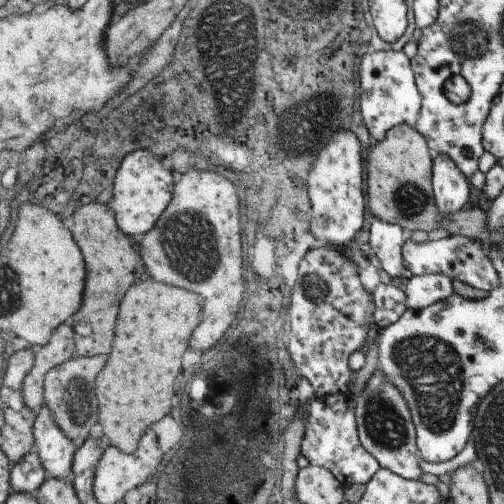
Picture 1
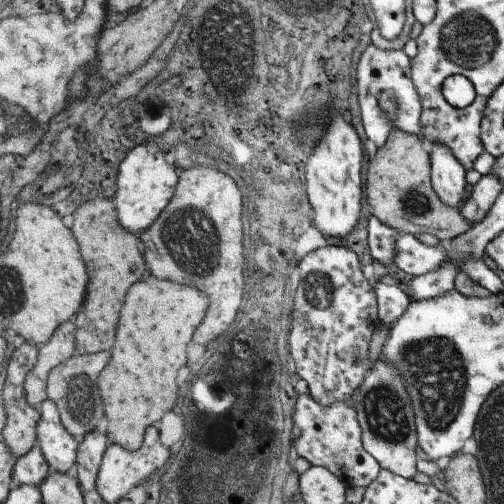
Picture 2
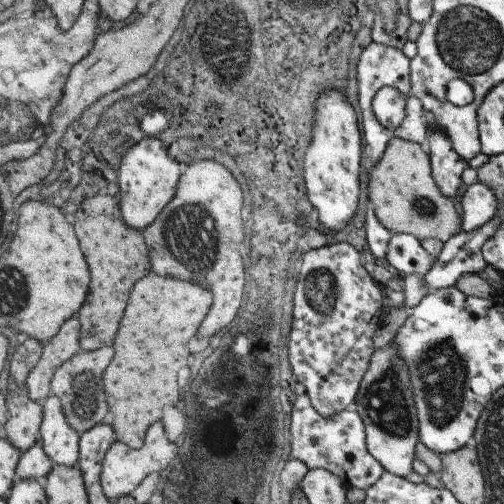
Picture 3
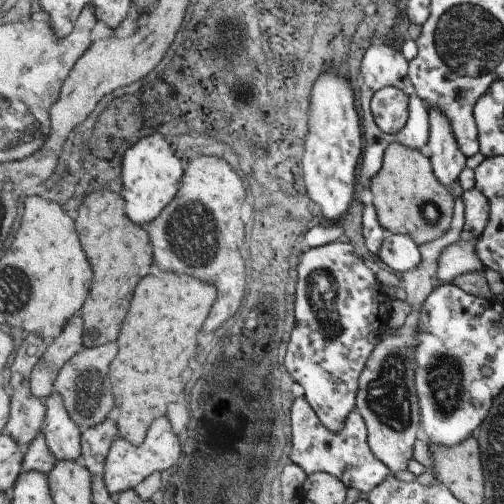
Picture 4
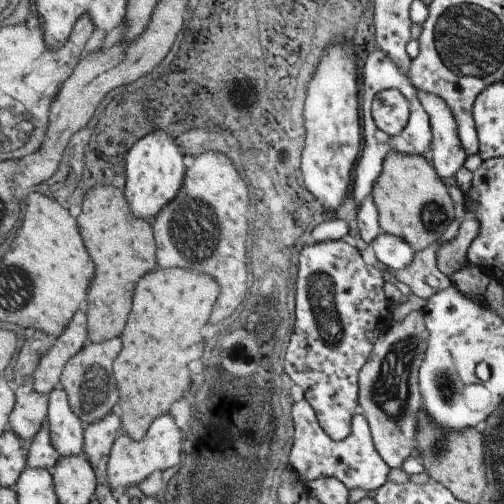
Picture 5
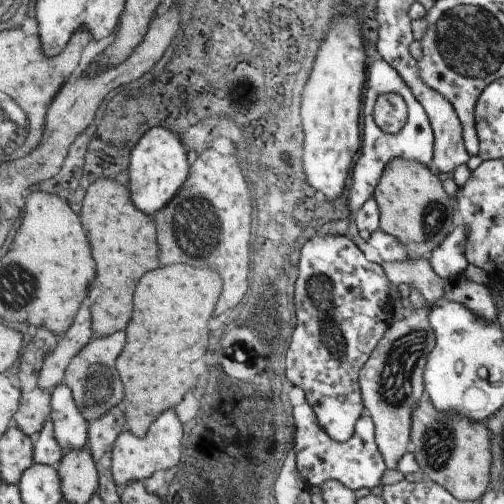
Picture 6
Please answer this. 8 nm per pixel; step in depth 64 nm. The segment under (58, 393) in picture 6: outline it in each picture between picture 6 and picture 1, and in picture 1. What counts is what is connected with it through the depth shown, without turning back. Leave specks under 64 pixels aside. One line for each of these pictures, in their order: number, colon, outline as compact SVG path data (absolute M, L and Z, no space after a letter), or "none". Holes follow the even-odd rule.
1: M47 406L37 412L37 428L35 428L37 454L47 470L49 480L71 480L73 478L73 462L77 458L77 448L57 426L53 414Z
2: M51 400L41 404L39 412L41 420L37 424L37 446L41 448L47 464L55 474L75 474L81 442L77 442L77 438L65 430L61 410Z
3: M51 396L43 402L45 422L41 428L41 442L55 466L75 468L81 460L81 434L69 424L63 402Z
4: M53 394L45 400L47 424L43 428L47 444L59 462L81 462L83 456L83 430L69 416L63 394Z
5: M57 388L49 396L49 428L51 440L61 458L81 456L85 452L85 424L73 412L65 388Z

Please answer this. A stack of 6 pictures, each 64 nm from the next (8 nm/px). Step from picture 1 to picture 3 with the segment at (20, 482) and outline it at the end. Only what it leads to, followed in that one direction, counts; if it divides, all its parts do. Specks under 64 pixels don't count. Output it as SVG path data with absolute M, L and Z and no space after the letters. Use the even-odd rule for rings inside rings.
M39 442L29 452L23 454L21 464L17 468L17 480L39 480L39 482L45 482L45 478L53 470L55 470L55 462L45 452L43 442Z

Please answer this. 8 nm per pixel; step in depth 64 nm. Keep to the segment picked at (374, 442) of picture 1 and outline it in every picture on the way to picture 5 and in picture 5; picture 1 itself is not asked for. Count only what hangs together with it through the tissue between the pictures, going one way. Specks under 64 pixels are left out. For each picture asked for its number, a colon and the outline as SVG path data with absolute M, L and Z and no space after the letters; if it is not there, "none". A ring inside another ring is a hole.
2: M377 360L371 370L367 370L363 384L353 392L349 398L357 406L357 420L361 426L361 438L363 438L363 448L369 452L381 470L389 470L401 478L413 480L417 470L417 428L413 420L413 408L409 404L409 398L403 390L401 378L397 372Z
3: M387 346L375 350L353 404L365 424L367 452L385 468L385 472L391 472L399 478L405 478L413 472L413 448L419 442L419 422L413 402L413 388L409 382L409 370L393 348Z
4: M461 198L453 200L453 218L449 224L449 230L431 242L425 242L419 246L421 264L409 272L399 274L403 278L403 290L405 290L405 302L411 308L411 312L405 318L405 324L391 336L383 336L377 340L369 360L365 362L365 368L359 378L359 394L355 410L363 416L367 426L367 444L371 454L389 468L389 474L395 476L397 472L405 472L411 462L411 450L413 442L421 438L421 414L417 404L417 392L415 392L415 360L413 360L413 348L415 348L415 330L419 320L419 306L423 300L441 286L441 282L435 280L437 260L445 246L457 242L461 236L465 224L465 204Z
5: M449 188L447 194L451 196L451 202L453 202L453 220L445 228L443 236L439 236L427 248L417 250L413 254L413 262L407 268L393 272L393 276L399 282L403 282L413 296L417 296L421 300L429 300L433 294L451 286L449 276L445 276L437 268L437 250L457 236L457 230L461 226L459 218L465 214L465 198L463 198L463 192L459 188ZM419 310L409 312L401 322L393 322L373 342L373 350L359 372L359 412L365 416L371 442L383 464L389 468L401 468L403 462L413 456L417 440L417 418L423 406L421 392L417 386L419 366L427 348L427 328Z

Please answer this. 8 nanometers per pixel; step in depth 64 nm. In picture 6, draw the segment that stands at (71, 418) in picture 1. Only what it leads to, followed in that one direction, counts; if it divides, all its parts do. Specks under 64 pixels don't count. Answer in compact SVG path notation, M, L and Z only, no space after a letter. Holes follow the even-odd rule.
M117 332L117 336L109 336L109 338L93 338L89 346L67 368L63 384L67 384L73 390L77 406L81 408L81 412L89 422L105 418L125 400L125 386L115 368L115 362L123 352L125 342L127 342L125 332Z

